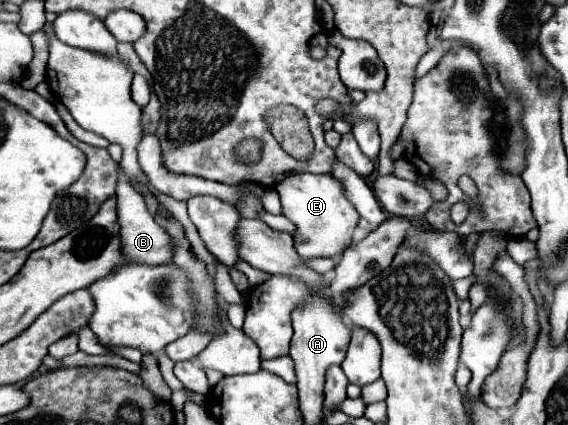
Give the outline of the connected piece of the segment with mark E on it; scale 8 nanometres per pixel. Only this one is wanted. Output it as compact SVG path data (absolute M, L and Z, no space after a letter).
M294 173L288 175L282 183L276 185L276 191L282 199L282 215L290 219L296 227L294 249L302 259L312 257L338 257L350 243L352 229L358 223L358 211L344 197L342 183L332 175L314 175L314 173Z

